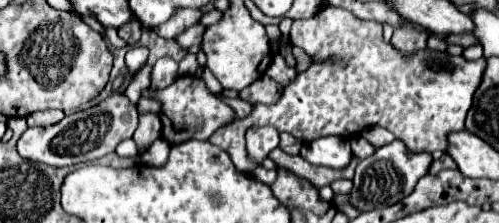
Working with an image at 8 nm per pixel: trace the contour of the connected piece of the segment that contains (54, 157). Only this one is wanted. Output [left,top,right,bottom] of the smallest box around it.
[17,94,137,168]

